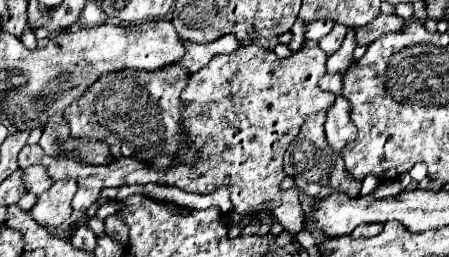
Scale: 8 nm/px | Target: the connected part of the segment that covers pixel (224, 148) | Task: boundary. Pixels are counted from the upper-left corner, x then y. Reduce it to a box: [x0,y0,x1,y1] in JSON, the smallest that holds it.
[41,45,335,233]

